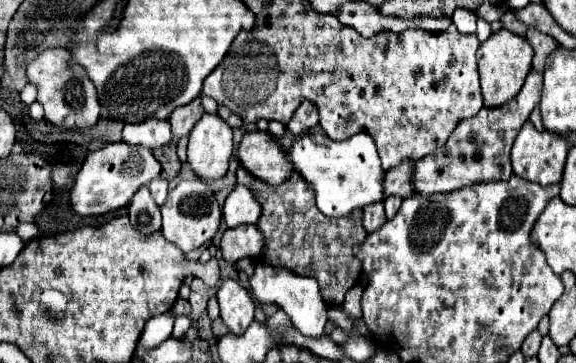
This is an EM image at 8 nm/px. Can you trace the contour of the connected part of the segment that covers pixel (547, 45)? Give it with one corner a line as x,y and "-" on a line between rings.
529,28
525,38
529,40
529,44
531,44
533,50
535,50
533,70
535,70
535,72
543,72
545,60
547,60
547,56
549,56
549,52
553,52
553,50
557,48
557,42
555,42
549,34
541,34
541,32
535,30
535,28

